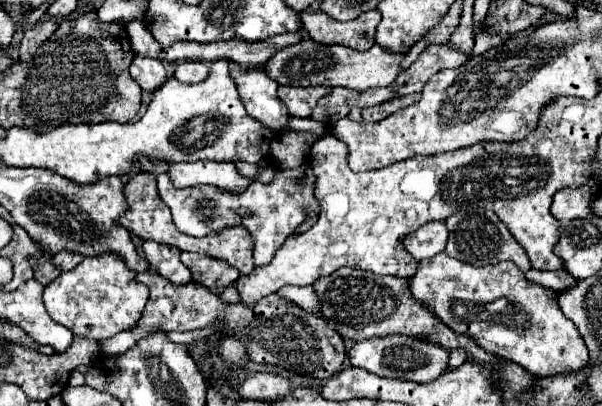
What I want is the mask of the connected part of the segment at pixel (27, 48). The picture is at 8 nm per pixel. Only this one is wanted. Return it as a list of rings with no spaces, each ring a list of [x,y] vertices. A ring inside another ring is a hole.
[[[42,20],[42,22],[38,22],[34,28],[26,30],[26,32],[24,32],[24,38],[22,38],[22,44],[20,44],[20,58],[22,58],[22,60],[30,60],[30,58],[36,54],[38,46],[40,46],[56,28],[58,28],[58,24],[56,24],[54,20]]]

